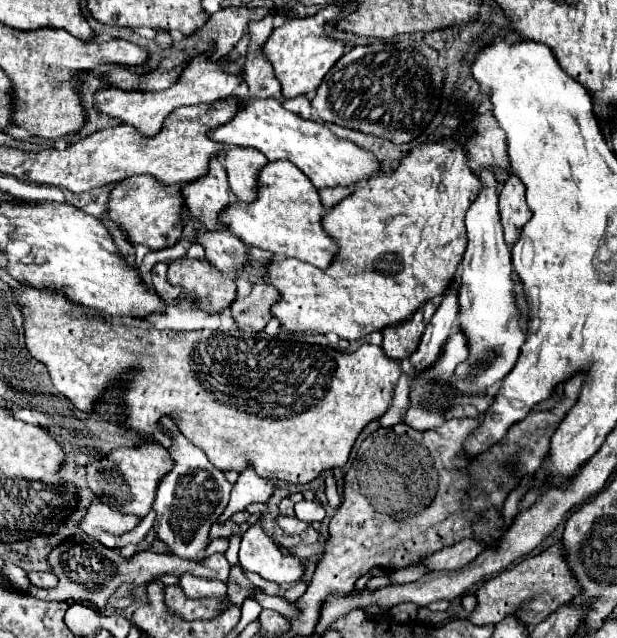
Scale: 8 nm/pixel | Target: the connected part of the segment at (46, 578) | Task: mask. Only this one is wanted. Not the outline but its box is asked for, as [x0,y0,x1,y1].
[27,571,57,589]

